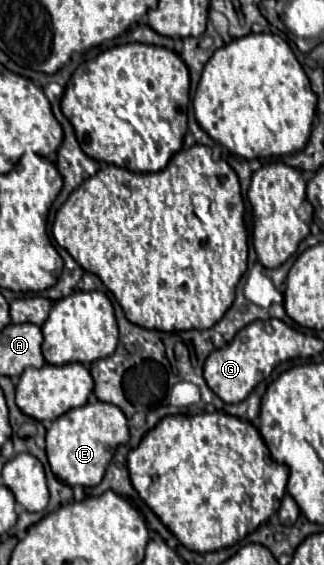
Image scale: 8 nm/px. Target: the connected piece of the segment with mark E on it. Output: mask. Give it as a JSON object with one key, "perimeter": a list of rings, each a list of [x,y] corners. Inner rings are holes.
{"perimeter":[[[102,401],[86,403],[84,407],[70,409],[52,421],[52,427],[46,433],[48,463],[60,483],[70,487],[94,487],[102,481],[114,449],[118,445],[126,445],[128,439],[128,419],[120,407]]]}

